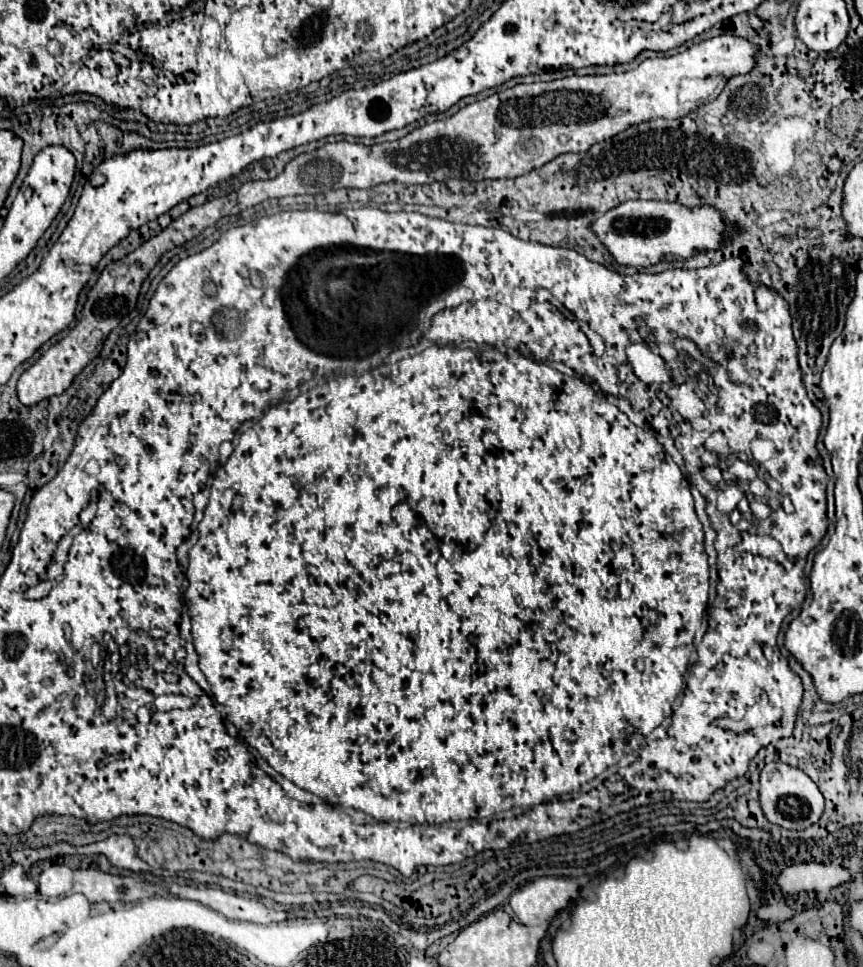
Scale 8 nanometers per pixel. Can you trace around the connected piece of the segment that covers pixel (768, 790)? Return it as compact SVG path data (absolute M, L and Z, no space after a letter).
M768 763L762 769L758 793L760 793L760 805L764 817L782 829L790 829L790 831L808 829L820 819L824 811L824 797L816 787L816 783L804 771L794 769L786 763Z

